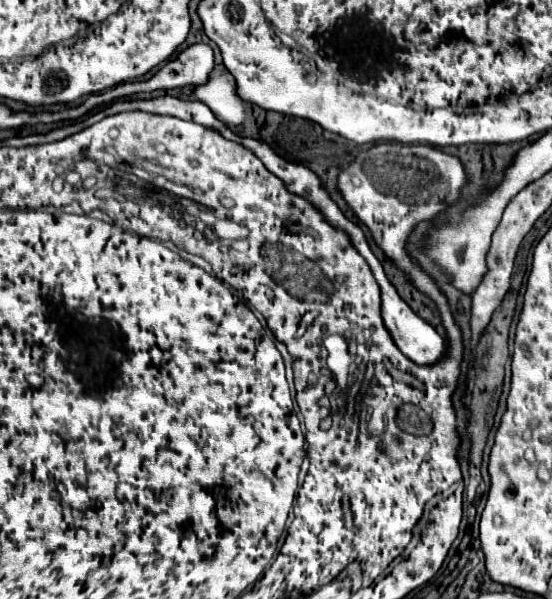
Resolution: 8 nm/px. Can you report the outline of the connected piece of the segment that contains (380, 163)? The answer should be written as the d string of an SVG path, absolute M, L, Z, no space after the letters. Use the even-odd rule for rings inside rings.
M379 144L367 152L361 152L353 164L349 164L337 182L345 202L355 210L357 218L367 224L375 242L383 248L383 252L395 260L403 256L403 248L407 250L409 236L421 222L433 222L447 206L457 204L463 194L463 188L469 184L469 174L465 172L463 162L457 156L445 154L427 144Z

